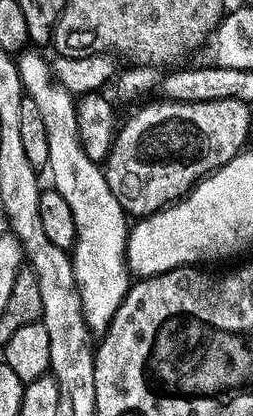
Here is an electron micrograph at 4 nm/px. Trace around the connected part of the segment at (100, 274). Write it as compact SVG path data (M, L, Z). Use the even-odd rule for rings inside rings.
M23 52L17 58L18 70L22 73L22 82L27 94L34 100L36 107L40 107L40 115L44 115L46 120L48 147L52 147L48 176L54 180L51 181L53 189L60 195L64 195L68 207L72 207L72 216L76 219L78 238L74 241L72 260L74 274L78 280L78 293L82 297L82 310L86 316L86 322L91 334L102 335L110 328L116 311L120 311L127 293L132 288L132 277L128 272L126 263L126 244L130 242L131 231L131 226L129 224L126 225L128 214L120 207L112 187L108 187L108 179L103 166L95 164L86 154L85 147L82 146L79 137L79 110L76 108L75 98L68 90L55 82L54 74L48 61L46 65L45 59L40 54L30 52Z

